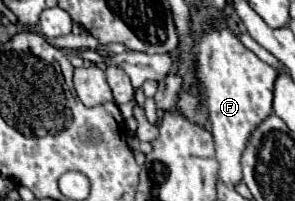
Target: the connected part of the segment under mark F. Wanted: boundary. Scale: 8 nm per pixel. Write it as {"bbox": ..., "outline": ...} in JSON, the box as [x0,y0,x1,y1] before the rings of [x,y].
{"bbox":[197,27,277,185],"outline":[[[229,27],[219,31],[205,31],[197,41],[199,57],[199,85],[207,97],[207,111],[211,121],[211,133],[215,141],[215,159],[219,163],[219,179],[227,185],[243,181],[241,175],[241,153],[253,129],[273,113],[273,83],[277,69],[263,63],[255,53],[243,47]]]}

